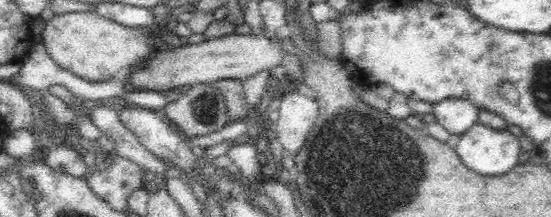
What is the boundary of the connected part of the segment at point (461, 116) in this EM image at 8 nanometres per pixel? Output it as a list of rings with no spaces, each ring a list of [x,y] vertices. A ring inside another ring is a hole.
[[[447,98],[443,101],[438,101],[432,104],[433,114],[436,117],[436,121],[439,127],[444,127],[450,134],[460,135],[464,131],[467,131],[470,127],[478,123],[478,113],[480,108],[473,105],[473,102],[468,99],[461,98]]]

